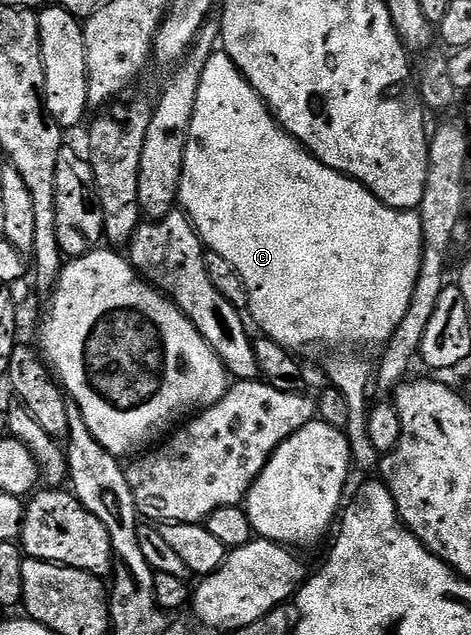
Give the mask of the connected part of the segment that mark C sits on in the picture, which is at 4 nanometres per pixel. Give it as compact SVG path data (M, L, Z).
M224 49L214 50L207 60L207 68L203 68L203 76L199 80L199 96L195 96L195 112L191 116L191 128L187 140L187 152L183 160L181 173L181 193L179 206L186 218L192 222L205 244L206 251L223 256L231 268L239 272L249 297L248 313L253 314L262 335L275 340L290 352L298 352L304 346L377 346L388 342L389 337L399 328L403 316L407 316L407 308L411 304L411 296L415 292L415 284L421 267L421 215L409 208L398 208L383 204L365 186L361 186L353 178L340 174L337 170L327 168L321 161L313 157L300 142L293 139L269 110L269 105L251 88L251 84L241 75L241 70L226 54Z

